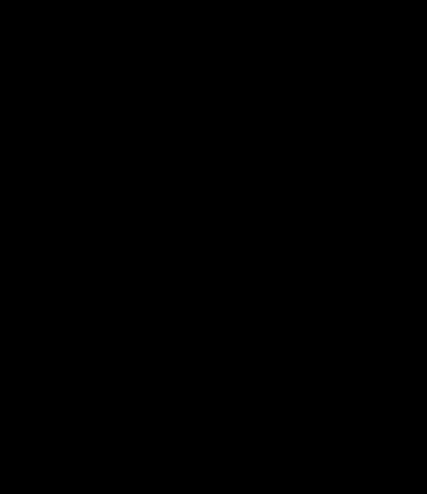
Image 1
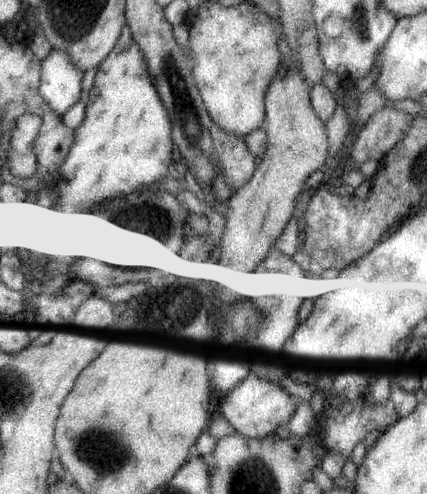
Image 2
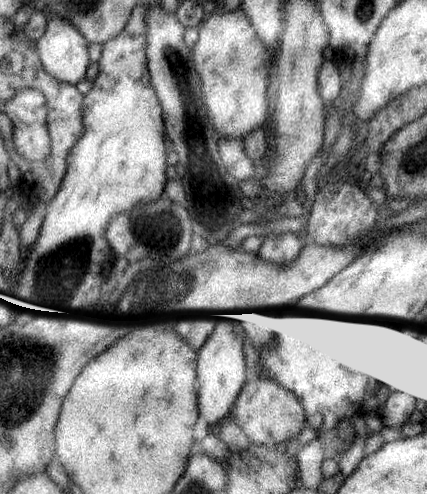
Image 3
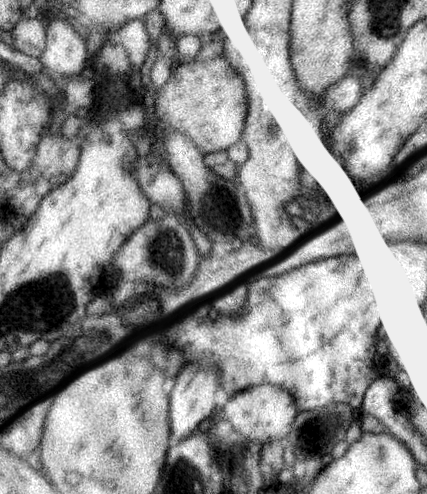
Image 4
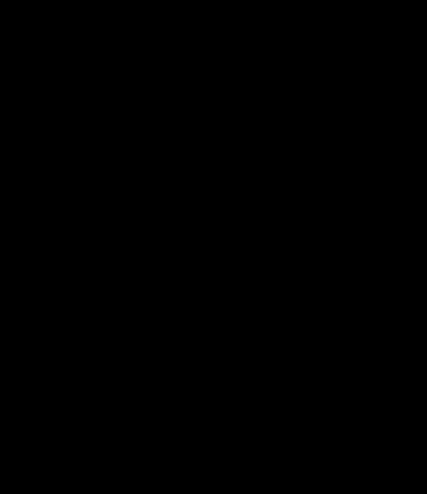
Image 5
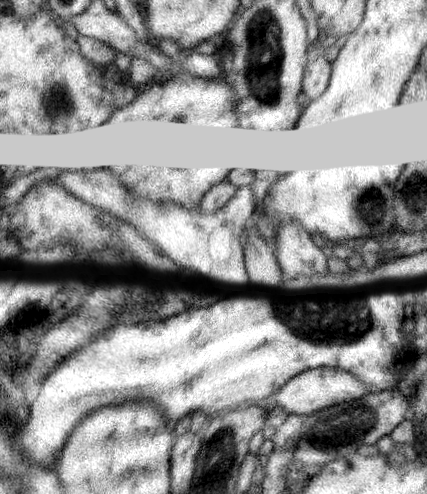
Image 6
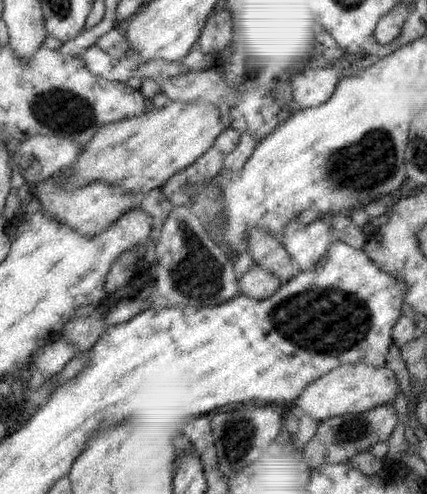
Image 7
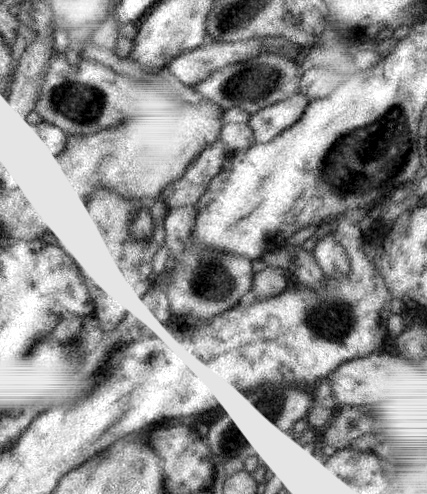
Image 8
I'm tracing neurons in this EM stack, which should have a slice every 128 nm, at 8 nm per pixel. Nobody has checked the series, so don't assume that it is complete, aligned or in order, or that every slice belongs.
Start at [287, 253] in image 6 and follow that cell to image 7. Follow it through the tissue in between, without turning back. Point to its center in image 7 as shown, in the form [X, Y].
[306, 244]

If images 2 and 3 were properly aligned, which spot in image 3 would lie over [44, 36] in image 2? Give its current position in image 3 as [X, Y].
[43, 24]

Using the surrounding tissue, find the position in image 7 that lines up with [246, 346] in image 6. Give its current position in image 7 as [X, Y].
[243, 352]

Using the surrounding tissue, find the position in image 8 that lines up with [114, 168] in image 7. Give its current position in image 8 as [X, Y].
[120, 157]

